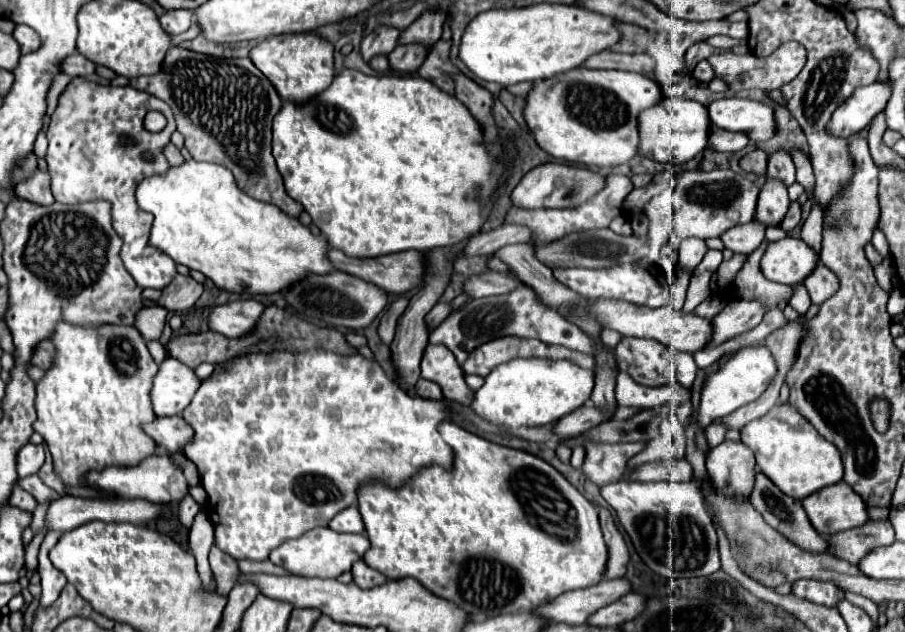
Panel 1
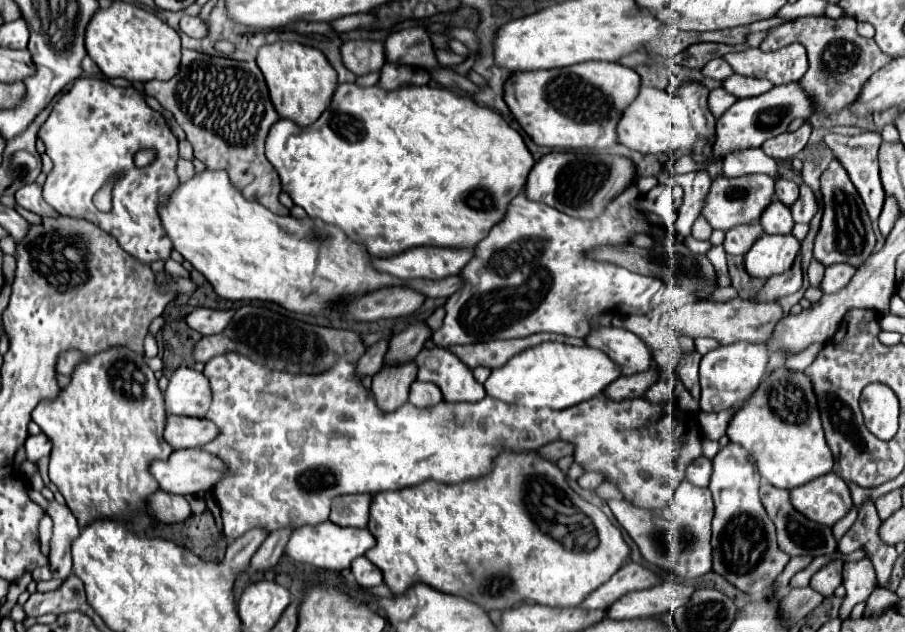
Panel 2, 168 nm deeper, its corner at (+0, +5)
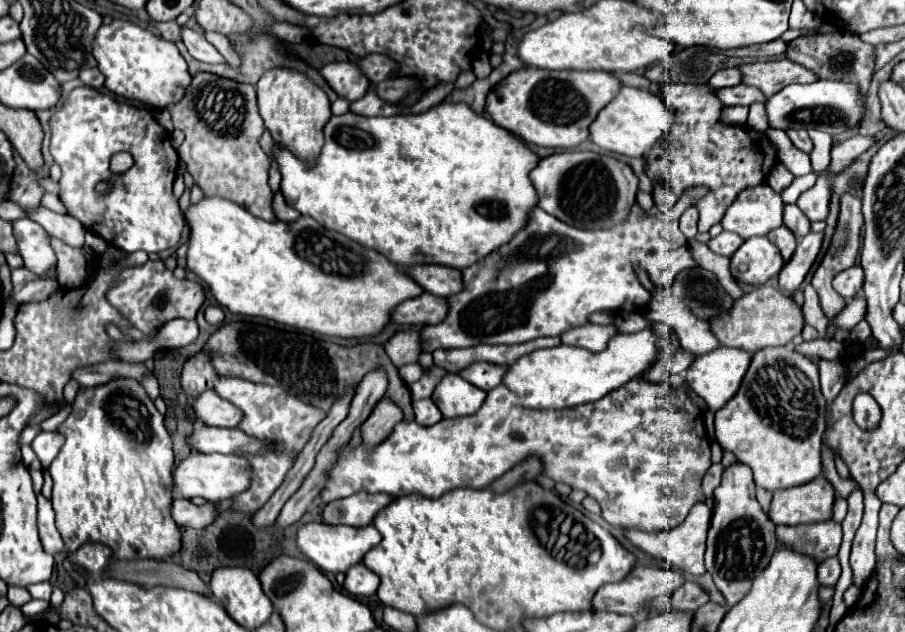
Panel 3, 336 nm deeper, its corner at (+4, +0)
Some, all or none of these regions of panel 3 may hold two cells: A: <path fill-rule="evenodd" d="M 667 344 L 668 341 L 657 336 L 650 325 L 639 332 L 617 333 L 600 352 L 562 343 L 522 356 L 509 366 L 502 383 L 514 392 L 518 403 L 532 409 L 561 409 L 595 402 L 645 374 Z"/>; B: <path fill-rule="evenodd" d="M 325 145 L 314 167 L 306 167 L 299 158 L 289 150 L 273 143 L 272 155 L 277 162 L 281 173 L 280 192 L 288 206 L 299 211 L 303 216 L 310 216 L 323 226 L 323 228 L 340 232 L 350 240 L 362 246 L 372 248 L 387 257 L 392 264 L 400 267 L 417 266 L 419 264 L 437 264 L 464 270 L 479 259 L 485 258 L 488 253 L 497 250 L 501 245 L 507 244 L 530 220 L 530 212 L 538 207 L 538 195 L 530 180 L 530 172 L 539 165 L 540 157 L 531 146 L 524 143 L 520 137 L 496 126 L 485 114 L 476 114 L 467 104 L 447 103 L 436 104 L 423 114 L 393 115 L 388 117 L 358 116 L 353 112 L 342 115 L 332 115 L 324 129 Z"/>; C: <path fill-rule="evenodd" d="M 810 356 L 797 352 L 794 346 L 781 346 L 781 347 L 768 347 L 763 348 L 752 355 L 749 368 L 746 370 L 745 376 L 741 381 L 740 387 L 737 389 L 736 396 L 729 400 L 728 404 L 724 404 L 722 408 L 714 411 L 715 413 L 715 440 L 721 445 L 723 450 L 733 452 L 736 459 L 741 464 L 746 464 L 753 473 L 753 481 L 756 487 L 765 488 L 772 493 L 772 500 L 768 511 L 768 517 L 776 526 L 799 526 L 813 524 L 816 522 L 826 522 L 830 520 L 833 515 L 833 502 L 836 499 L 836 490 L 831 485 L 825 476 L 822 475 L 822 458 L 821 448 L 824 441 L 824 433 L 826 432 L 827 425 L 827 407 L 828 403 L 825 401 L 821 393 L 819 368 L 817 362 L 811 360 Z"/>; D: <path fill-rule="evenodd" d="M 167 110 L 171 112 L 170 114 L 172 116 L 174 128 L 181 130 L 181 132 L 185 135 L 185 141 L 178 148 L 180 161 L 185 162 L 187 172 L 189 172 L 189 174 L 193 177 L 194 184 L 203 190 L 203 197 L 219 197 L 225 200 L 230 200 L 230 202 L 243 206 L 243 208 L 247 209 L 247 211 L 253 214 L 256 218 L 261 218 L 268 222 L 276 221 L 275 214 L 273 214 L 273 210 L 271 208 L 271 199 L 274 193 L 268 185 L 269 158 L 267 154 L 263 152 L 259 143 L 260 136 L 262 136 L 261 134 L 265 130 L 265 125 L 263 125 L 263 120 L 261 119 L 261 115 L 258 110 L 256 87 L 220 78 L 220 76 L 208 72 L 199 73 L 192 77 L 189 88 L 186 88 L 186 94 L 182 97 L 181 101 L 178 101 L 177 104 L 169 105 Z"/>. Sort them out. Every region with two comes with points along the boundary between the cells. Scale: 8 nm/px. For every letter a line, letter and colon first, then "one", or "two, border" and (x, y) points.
A: one
B: one
C: two, border (821, 475), (817, 475), (799, 485), (776, 489), (772, 493)
D: one

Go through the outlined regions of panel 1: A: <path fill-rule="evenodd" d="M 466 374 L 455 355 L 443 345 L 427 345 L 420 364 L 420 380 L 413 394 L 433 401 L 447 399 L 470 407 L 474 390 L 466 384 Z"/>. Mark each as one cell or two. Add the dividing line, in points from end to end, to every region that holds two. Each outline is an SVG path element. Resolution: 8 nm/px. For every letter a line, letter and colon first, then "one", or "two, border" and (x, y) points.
A: two, border (420, 378), (423, 377), (434, 381), (440, 388), (444, 398)

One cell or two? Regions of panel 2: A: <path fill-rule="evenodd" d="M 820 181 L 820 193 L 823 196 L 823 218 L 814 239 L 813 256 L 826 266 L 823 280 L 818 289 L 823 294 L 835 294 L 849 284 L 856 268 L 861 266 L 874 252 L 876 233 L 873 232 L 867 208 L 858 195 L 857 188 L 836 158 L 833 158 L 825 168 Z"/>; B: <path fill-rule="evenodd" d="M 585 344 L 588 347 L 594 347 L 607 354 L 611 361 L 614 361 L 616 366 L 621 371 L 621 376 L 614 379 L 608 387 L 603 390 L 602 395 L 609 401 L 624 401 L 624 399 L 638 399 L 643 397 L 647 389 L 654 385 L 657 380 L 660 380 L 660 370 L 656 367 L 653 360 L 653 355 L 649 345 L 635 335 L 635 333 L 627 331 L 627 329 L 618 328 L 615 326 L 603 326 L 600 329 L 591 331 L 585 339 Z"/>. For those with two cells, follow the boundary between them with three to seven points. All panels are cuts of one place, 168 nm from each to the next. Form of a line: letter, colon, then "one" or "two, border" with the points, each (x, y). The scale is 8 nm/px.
A: two, border (826, 266), (834, 262), (848, 262), (856, 267)
B: two, border (654, 365), (643, 372), (628, 375), (621, 374)

